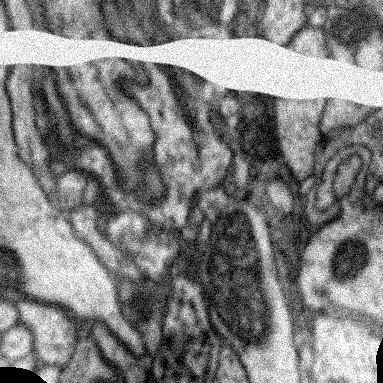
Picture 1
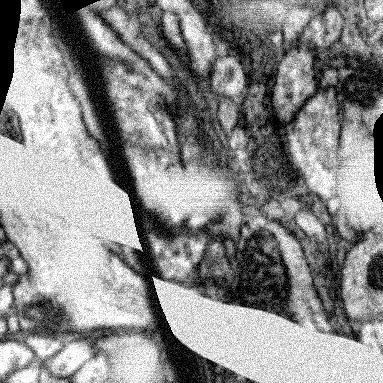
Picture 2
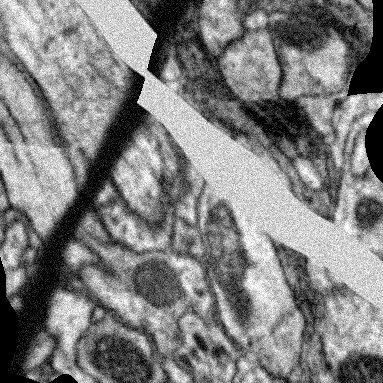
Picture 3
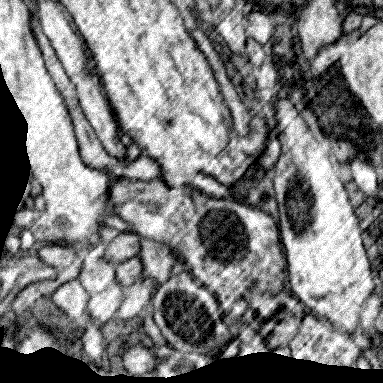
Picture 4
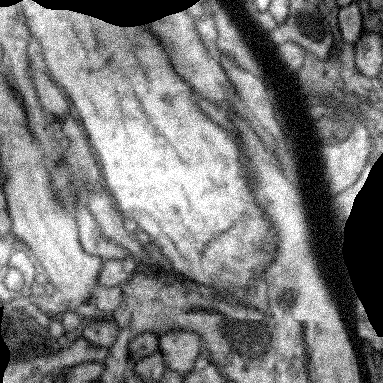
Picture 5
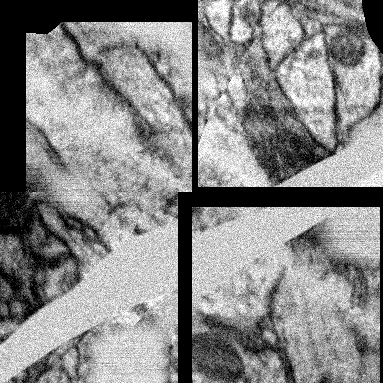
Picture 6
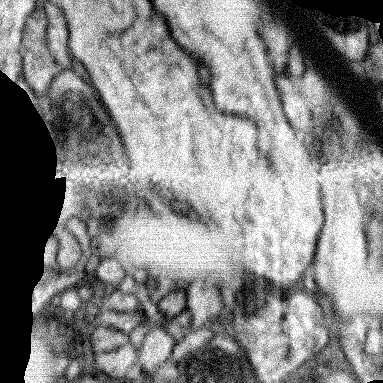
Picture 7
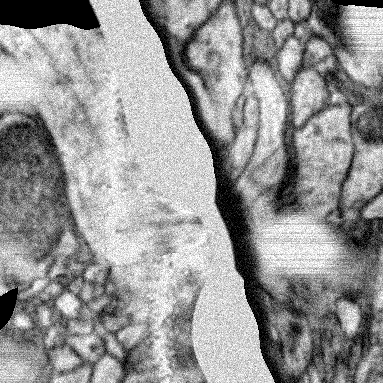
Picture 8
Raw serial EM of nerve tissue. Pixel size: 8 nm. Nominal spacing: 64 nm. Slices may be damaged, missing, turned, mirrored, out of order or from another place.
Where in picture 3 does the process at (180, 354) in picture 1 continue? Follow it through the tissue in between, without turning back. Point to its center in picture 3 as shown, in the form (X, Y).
(210, 356)

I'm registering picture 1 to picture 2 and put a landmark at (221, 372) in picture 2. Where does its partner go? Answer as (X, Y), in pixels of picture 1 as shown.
(226, 297)

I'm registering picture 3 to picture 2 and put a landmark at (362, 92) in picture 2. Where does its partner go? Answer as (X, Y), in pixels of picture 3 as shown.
(300, 37)

